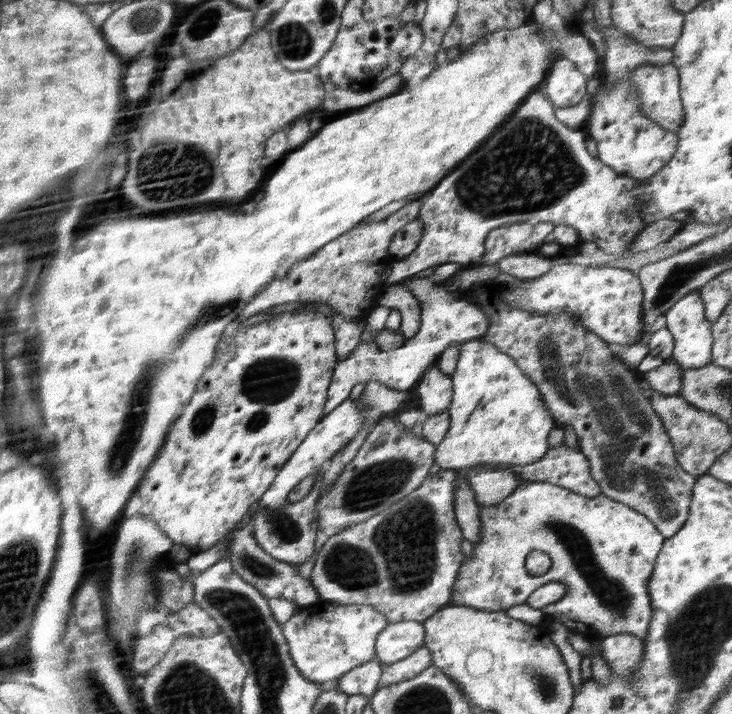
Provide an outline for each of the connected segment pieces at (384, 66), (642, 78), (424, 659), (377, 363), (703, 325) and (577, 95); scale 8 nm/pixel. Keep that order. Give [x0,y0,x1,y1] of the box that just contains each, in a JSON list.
[[314,15,424,92],[630,64,685,132],[380,646,433,688],[325,277,490,415],[664,289,712,369],[542,57,588,108]]

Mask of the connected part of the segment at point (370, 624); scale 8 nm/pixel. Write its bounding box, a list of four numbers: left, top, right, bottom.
[282,599,389,684]

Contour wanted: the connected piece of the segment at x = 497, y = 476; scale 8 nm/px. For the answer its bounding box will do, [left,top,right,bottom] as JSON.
[464,466,523,506]

